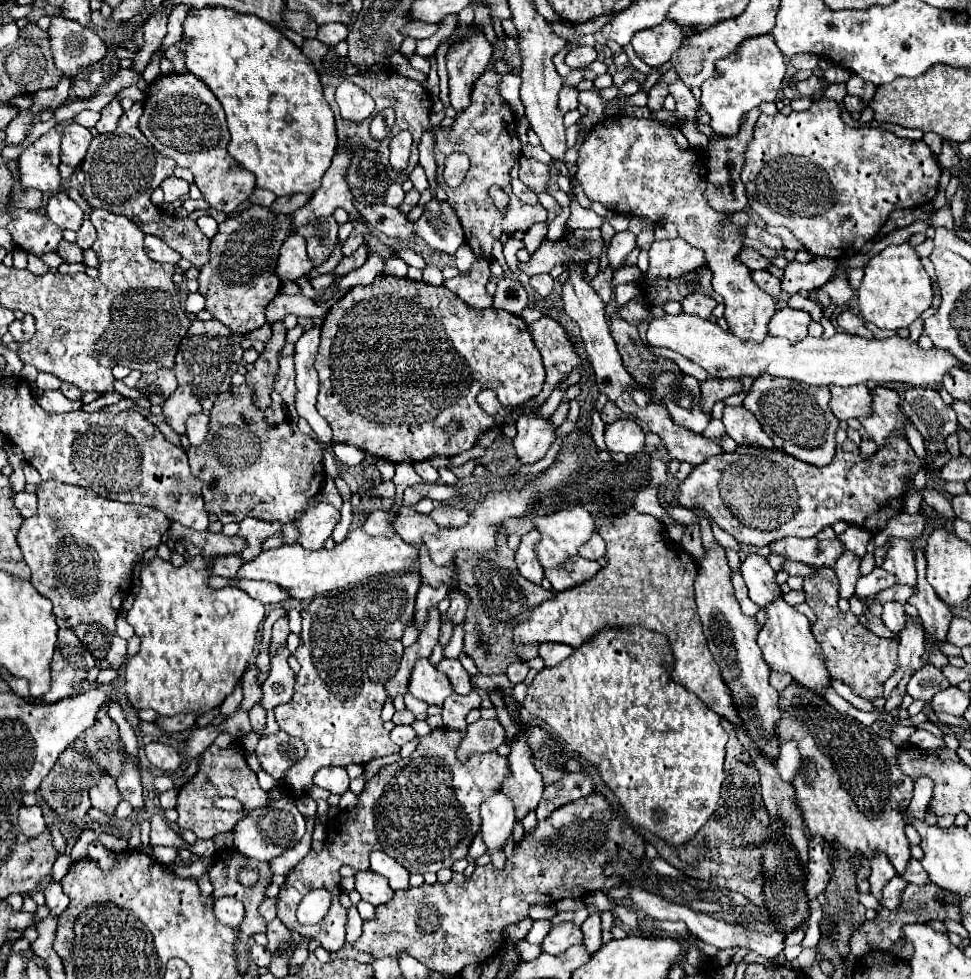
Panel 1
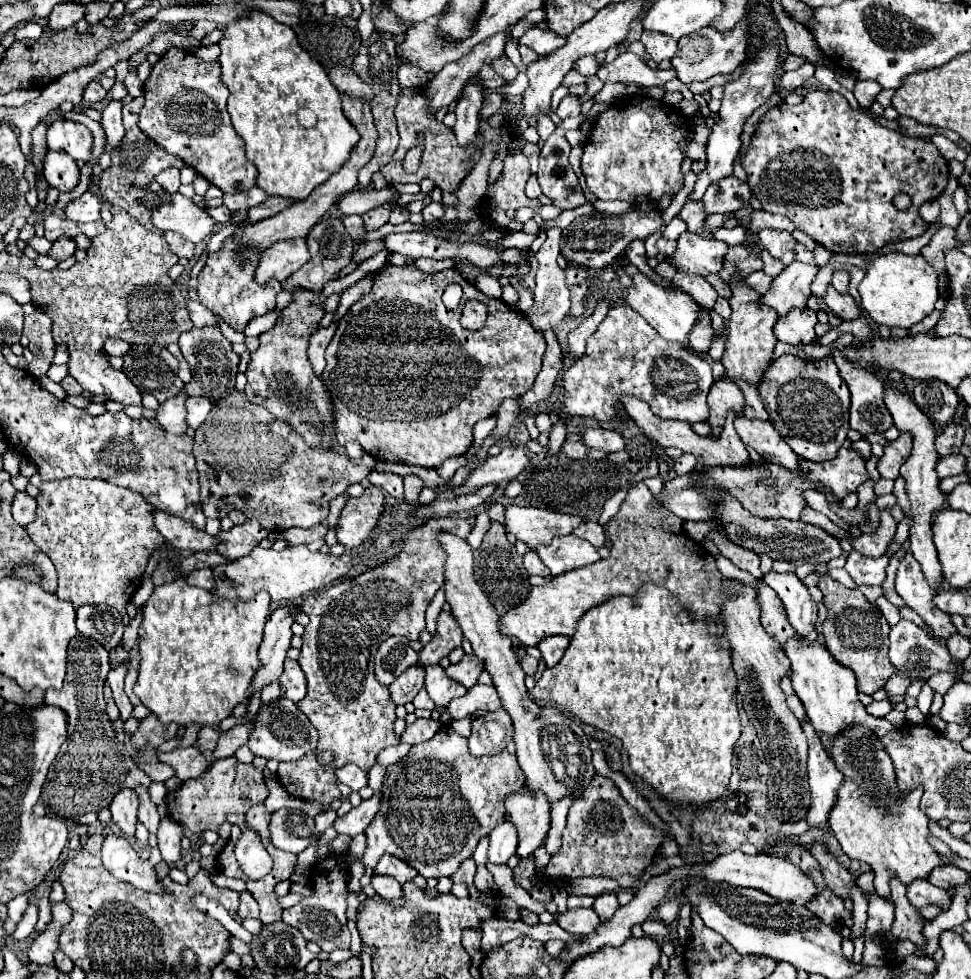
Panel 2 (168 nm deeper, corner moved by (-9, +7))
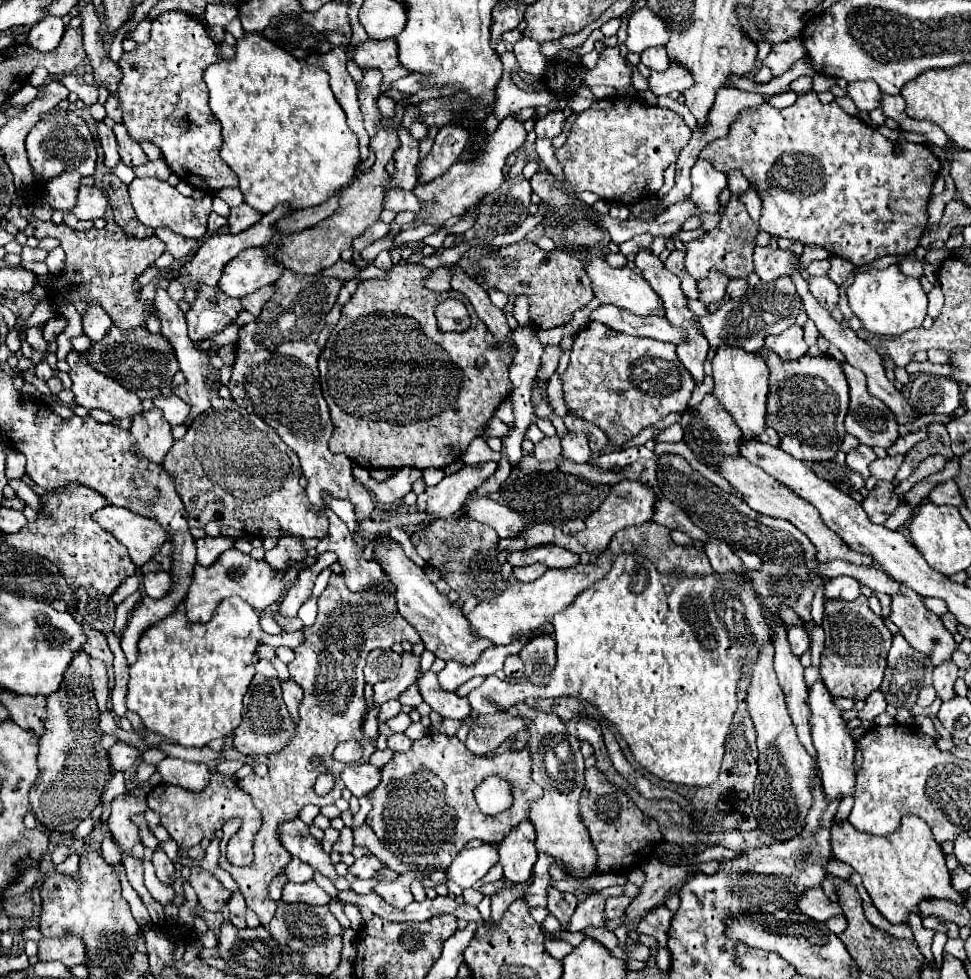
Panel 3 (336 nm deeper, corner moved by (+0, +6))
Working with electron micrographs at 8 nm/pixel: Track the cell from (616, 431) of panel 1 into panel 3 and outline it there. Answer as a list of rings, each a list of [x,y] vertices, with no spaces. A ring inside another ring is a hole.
[[[567,433],[565,439],[561,439],[563,455],[575,463],[585,463],[591,455],[589,447],[589,437],[585,433]]]

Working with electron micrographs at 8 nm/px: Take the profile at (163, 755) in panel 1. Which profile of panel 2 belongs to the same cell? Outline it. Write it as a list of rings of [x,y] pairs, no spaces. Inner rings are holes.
[[[190,746],[190,748],[174,748],[168,754],[158,752],[158,760],[172,766],[174,772],[176,772],[176,778],[180,782],[190,780],[190,778],[200,778],[208,768],[206,758],[194,746]]]

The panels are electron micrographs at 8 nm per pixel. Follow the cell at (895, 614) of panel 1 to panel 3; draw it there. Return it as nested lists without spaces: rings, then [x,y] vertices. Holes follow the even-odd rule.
[[[901,633],[893,635],[893,643],[887,655],[887,671],[881,683],[881,691],[889,705],[907,707],[917,699],[919,689],[931,685],[933,665],[923,653],[911,649]]]

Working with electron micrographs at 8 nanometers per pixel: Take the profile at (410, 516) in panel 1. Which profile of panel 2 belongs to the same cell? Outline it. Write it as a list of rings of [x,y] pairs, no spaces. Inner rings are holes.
[[[442,532],[438,536],[438,540],[442,542],[444,550],[448,552],[448,560],[446,560],[446,602],[452,606],[452,616],[456,618],[456,622],[460,624],[464,636],[470,640],[474,654],[484,660],[486,670],[490,672],[494,686],[502,698],[502,704],[506,708],[506,712],[512,716],[514,722],[514,742],[516,742],[516,756],[518,756],[518,764],[526,776],[526,786],[532,792],[544,792],[546,800],[550,804],[560,802],[566,796],[574,794],[574,788],[564,786],[562,782],[558,782],[554,778],[554,772],[548,764],[548,756],[542,750],[542,740],[560,740],[560,734],[566,732],[558,732],[556,728],[560,726],[568,726],[574,730],[574,748],[588,748],[588,760],[582,764],[580,768],[580,788],[586,788],[594,768],[592,768],[592,750],[588,746],[588,736],[584,734],[584,730],[574,724],[574,718],[558,708],[552,710],[544,710],[542,706],[538,706],[532,698],[528,698],[528,690],[524,686],[524,672],[518,664],[518,658],[512,650],[512,640],[508,636],[500,634],[500,626],[498,626],[498,612],[492,608],[492,604],[488,602],[488,598],[484,596],[482,588],[476,584],[474,580],[474,570],[472,570],[472,550],[468,546],[466,540],[456,538],[454,534]]]

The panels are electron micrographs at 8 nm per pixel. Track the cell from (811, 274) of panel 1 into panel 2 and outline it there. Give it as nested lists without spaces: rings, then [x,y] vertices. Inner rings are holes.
[[[796,262],[796,264],[790,264],[788,268],[784,268],[774,280],[772,280],[772,286],[770,286],[770,290],[760,298],[760,304],[764,304],[764,306],[768,306],[768,308],[772,308],[772,310],[776,310],[776,314],[778,316],[786,316],[792,308],[806,308],[806,300],[810,298],[810,282],[814,280],[814,276],[816,276],[816,272],[818,272],[818,268],[812,268],[812,266],[808,266],[808,264],[800,264],[800,262]]]

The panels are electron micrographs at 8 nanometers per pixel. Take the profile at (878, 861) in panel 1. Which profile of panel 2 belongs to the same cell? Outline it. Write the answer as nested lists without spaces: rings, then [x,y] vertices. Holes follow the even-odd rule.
[[[892,880],[892,902],[896,904],[896,918],[892,924],[892,936],[896,940],[910,940],[916,946],[924,946],[924,916],[918,908],[914,908],[906,898],[904,884],[898,884],[898,880]]]

